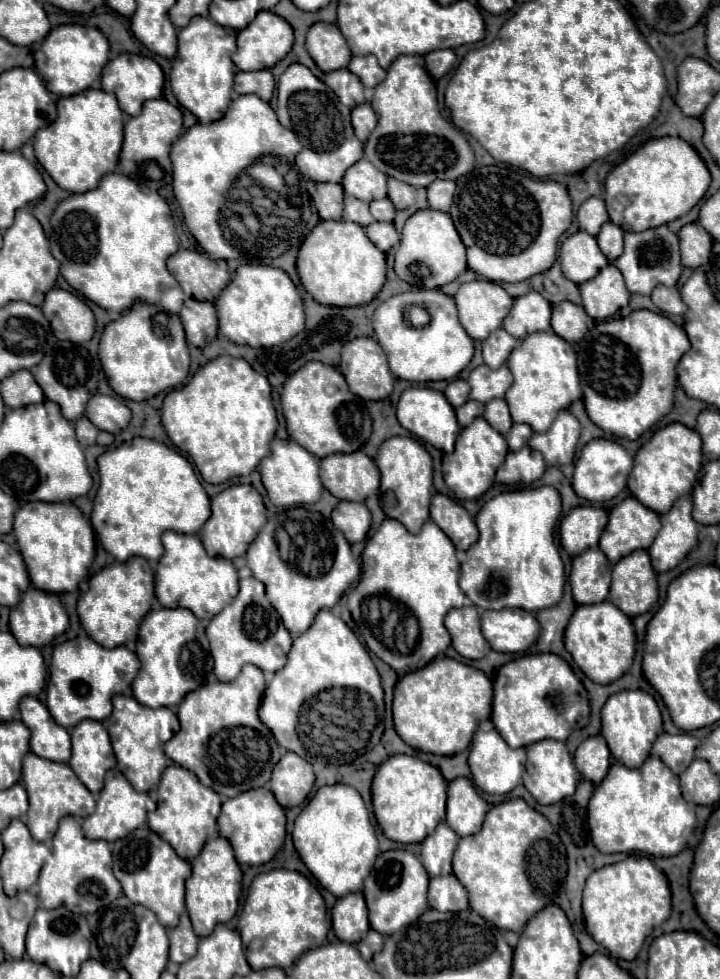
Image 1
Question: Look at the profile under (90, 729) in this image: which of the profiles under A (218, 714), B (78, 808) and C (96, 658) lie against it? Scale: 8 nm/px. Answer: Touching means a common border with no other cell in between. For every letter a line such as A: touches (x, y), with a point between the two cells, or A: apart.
A: apart
B: touches (80, 780)
C: touches (84, 719)

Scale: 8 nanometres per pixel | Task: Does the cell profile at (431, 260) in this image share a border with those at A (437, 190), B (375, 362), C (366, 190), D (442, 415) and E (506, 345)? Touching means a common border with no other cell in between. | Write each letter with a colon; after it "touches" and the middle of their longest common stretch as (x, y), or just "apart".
A: touches (437, 210)
B: apart
C: apart
D: apart
E: apart

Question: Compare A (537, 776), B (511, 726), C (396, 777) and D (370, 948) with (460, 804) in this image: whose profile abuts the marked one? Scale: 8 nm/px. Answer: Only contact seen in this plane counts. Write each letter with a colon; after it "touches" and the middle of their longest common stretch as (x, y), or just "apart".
A: apart
B: apart
C: touches (445, 801)
D: apart

